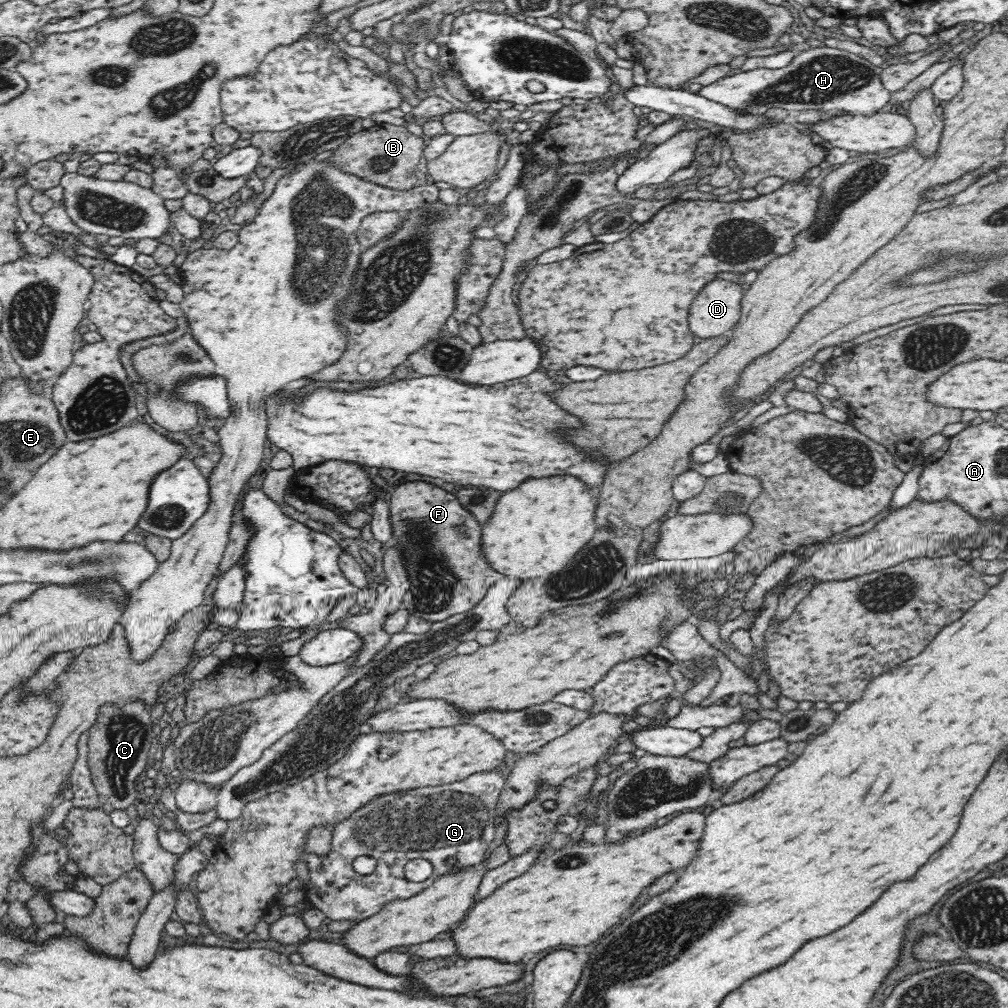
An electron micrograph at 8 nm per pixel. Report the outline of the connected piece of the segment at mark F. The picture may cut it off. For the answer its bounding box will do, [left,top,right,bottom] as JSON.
[388,482,504,623]

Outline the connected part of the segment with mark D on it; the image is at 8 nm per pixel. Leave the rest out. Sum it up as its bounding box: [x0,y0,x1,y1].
[688,280,745,339]

